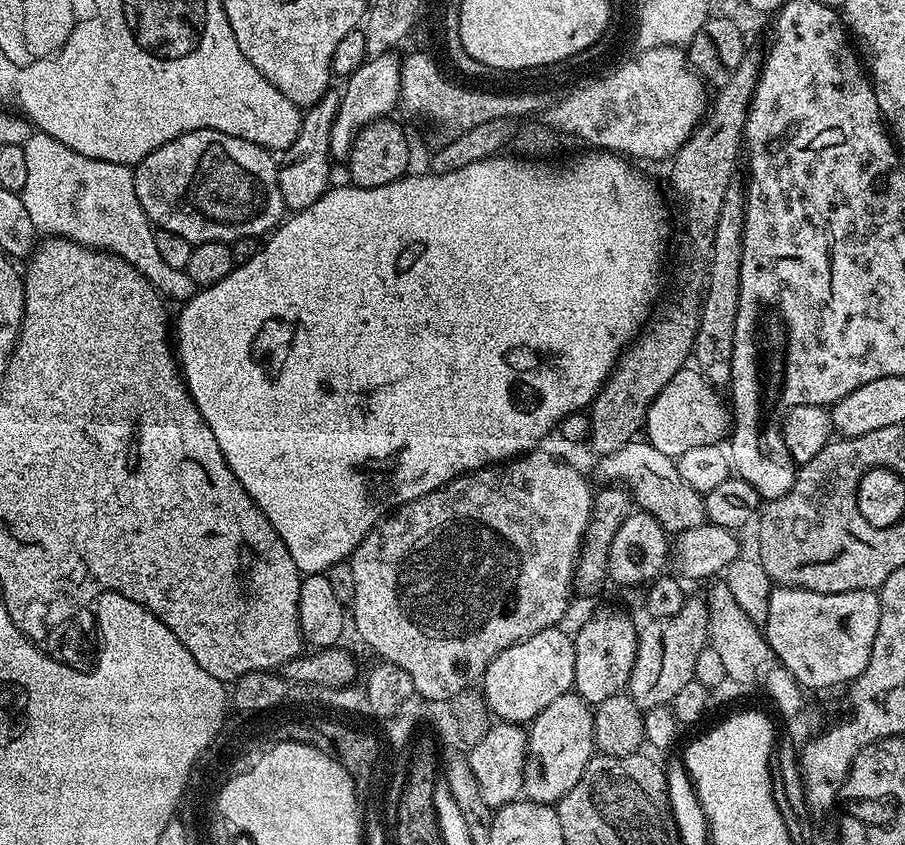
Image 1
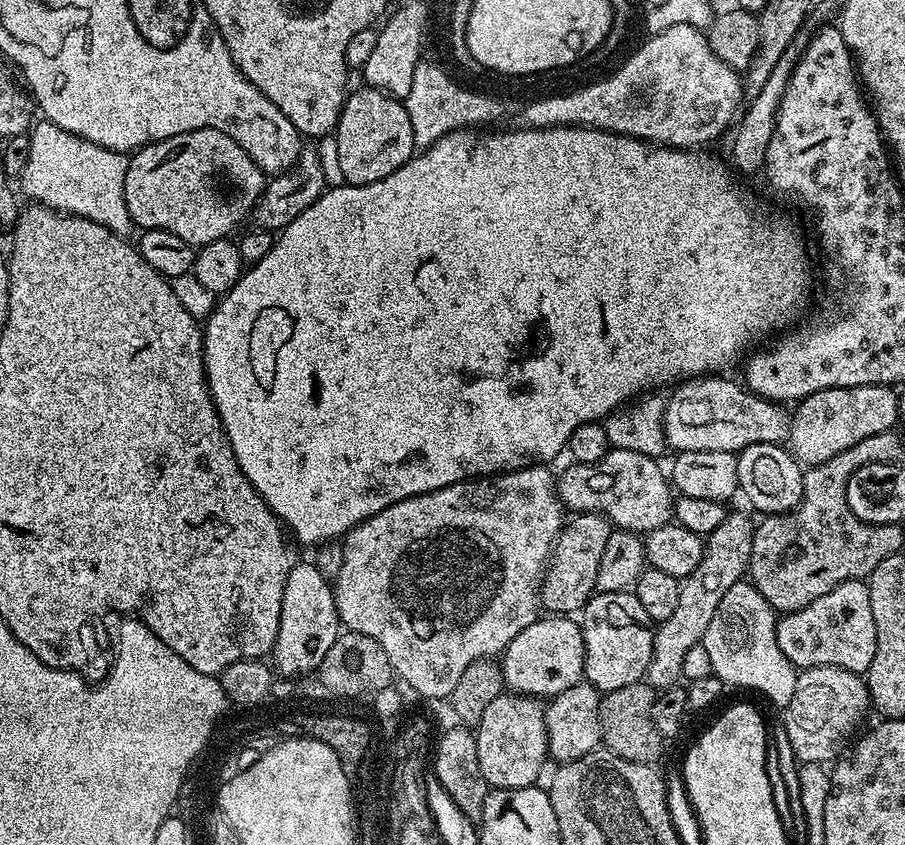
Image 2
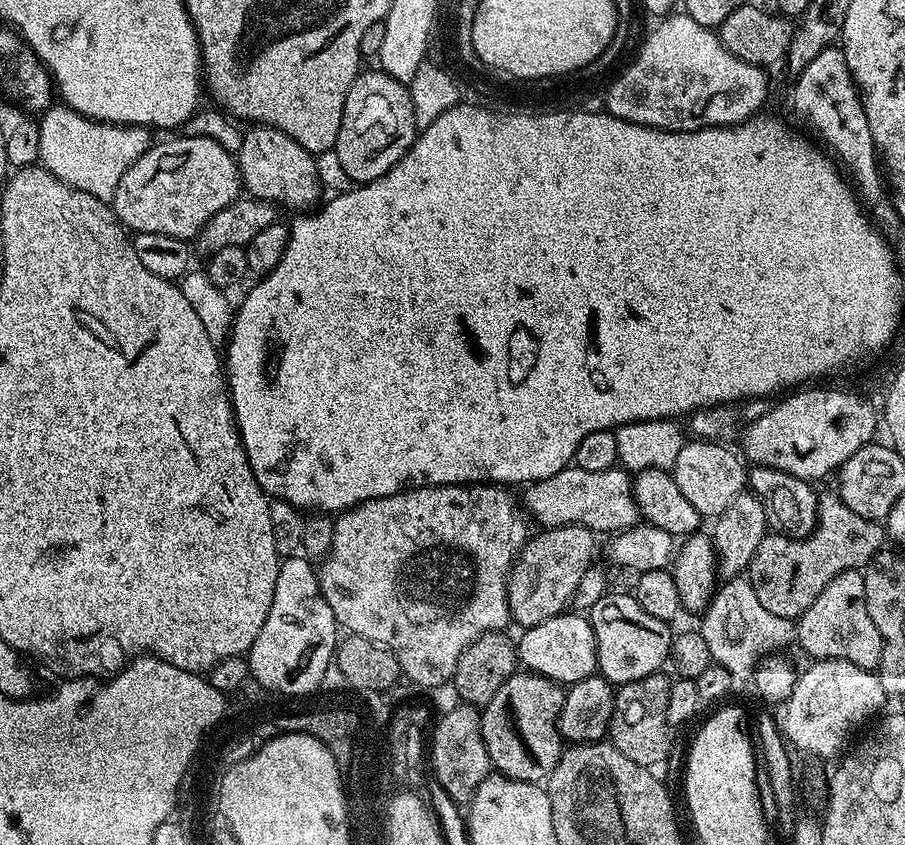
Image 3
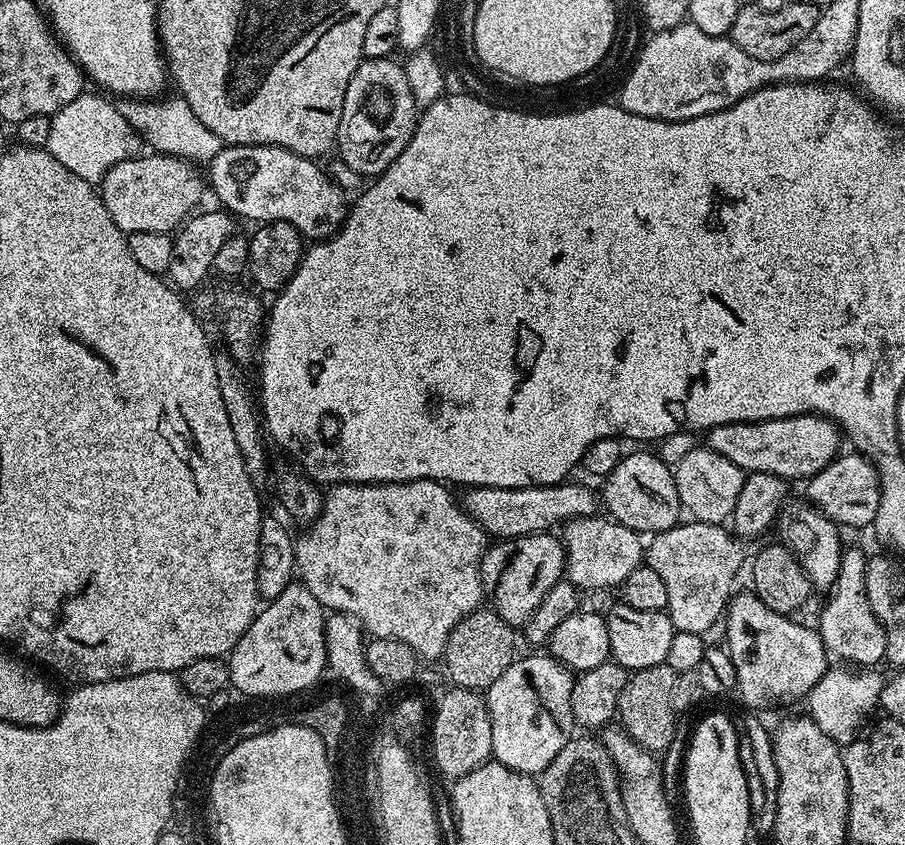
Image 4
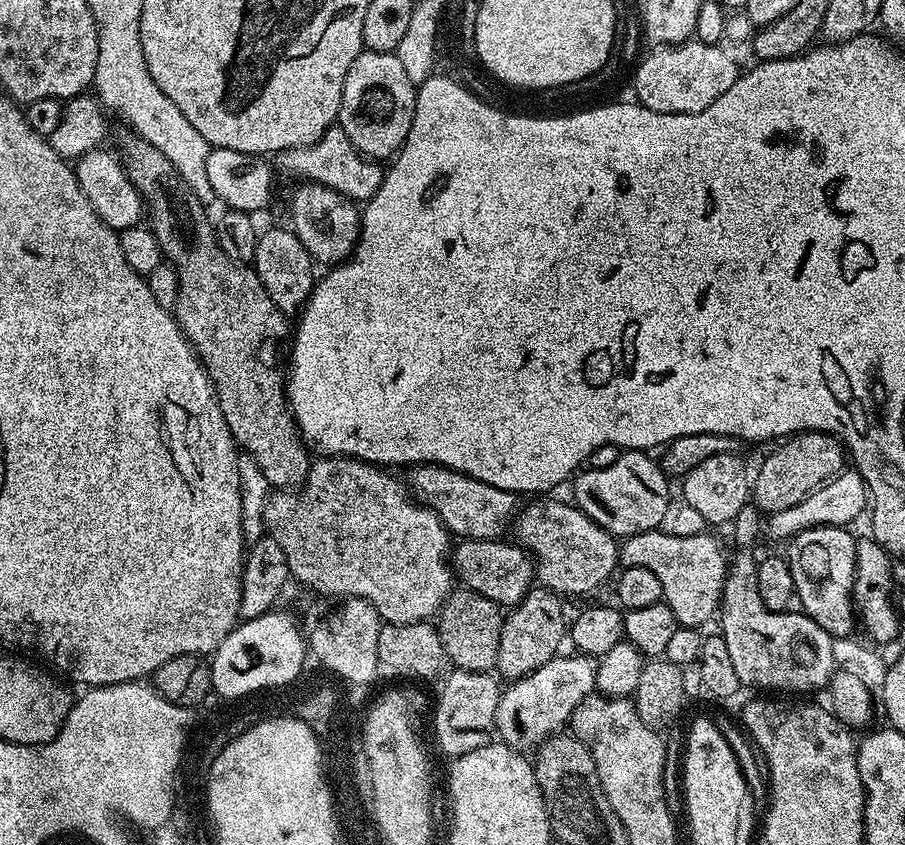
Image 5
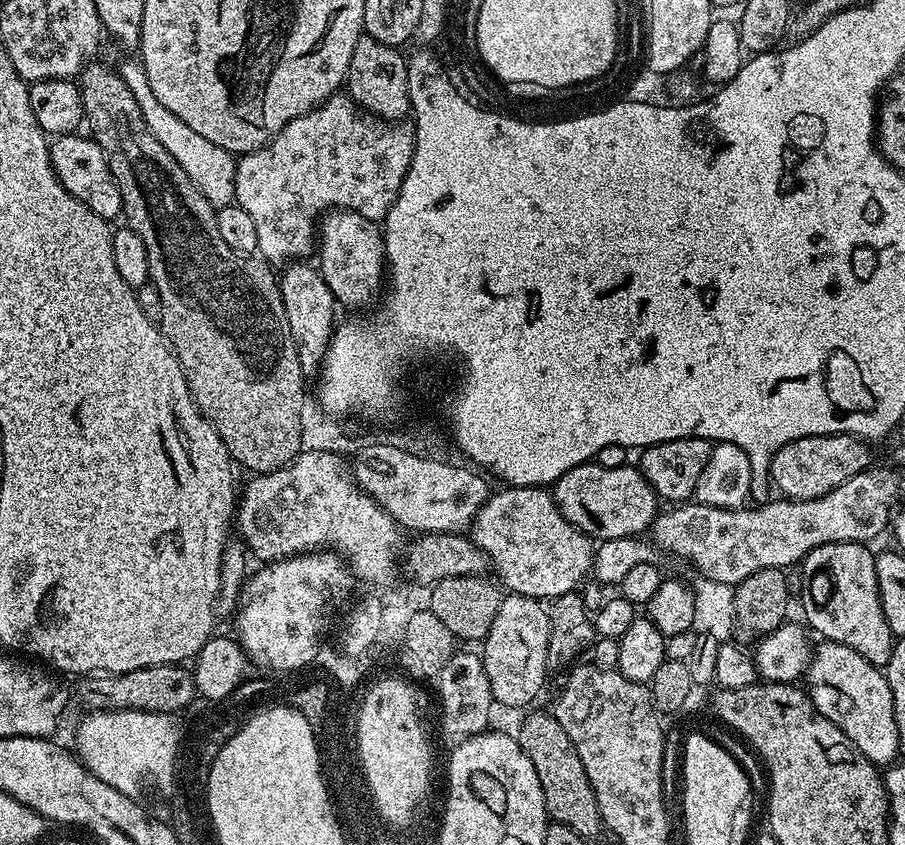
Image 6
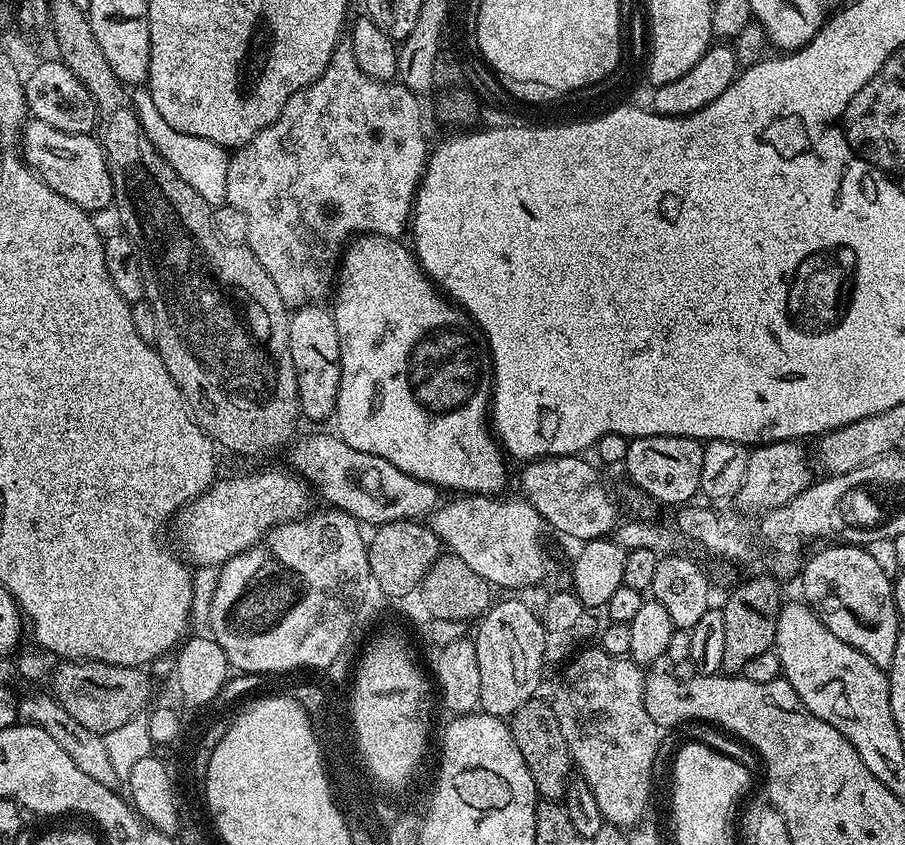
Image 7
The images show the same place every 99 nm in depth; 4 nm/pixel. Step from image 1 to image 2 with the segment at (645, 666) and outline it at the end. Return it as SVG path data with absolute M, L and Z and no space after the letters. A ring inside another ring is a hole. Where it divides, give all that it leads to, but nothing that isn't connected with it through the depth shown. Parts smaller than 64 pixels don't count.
M742 512L725 513L721 525L704 541L702 562L689 576L680 580L678 607L670 618L659 621L654 638L654 654L648 667L647 683L657 690L673 687L681 679L682 661L690 646L701 643L718 603L729 588L747 573L750 550L753 549L754 522Z

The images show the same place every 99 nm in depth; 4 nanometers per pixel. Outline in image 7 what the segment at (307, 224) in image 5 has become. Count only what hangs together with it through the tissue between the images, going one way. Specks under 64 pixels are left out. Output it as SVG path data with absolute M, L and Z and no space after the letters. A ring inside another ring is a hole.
M360 234L345 247L334 281L335 296L336 305L331 305L330 311L338 326L340 343L340 389L334 413L337 428L335 431L340 439L346 442L346 446L354 446L354 450L362 450L366 454L378 454L378 458L386 458L386 462L394 462L398 470L419 480L425 480L428 484L434 484L442 490L453 488L453 493L477 496L494 496L503 493L504 483L508 480L508 468L504 465L506 456L490 427L492 356L488 353L488 341L485 340L484 333L472 321L472 317L463 308L453 304L432 283L432 279L420 269L411 247L403 239L394 236Z

